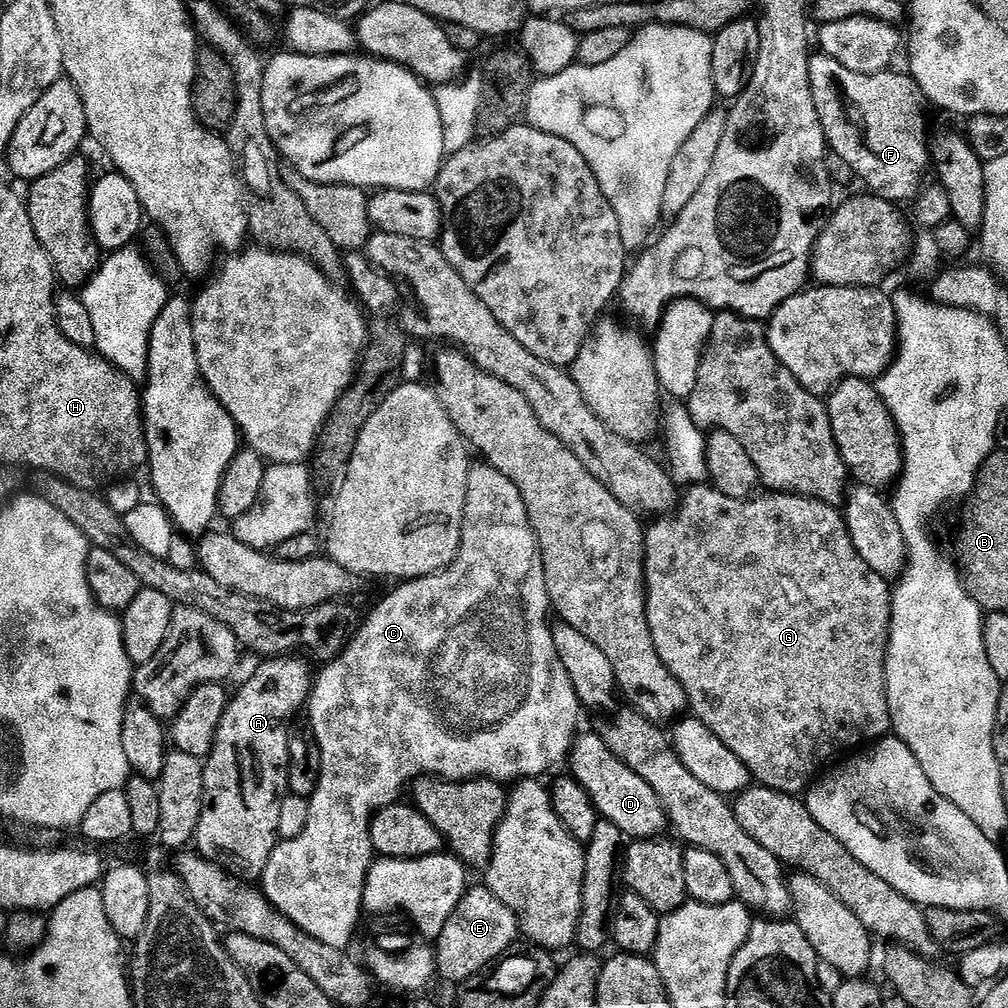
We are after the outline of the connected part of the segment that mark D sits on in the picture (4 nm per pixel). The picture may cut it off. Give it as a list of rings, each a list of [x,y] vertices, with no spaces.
[[[580,734],[575,737],[570,753],[571,764],[571,775],[584,788],[597,813],[603,819],[605,816],[618,831],[625,832],[628,838],[637,840],[650,840],[663,833],[660,831],[663,830],[664,824],[666,828],[666,813],[658,794],[654,794],[654,790],[650,790],[650,786],[642,782],[638,774],[634,774],[631,766],[613,754],[599,734]]]

